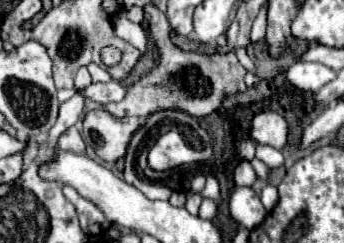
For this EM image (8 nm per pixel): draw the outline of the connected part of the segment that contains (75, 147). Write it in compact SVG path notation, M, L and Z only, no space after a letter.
M75 126L61 134L59 146L61 146L61 150L69 150L69 152L75 152L75 154L85 154L85 142L83 142L83 138L81 138L81 134Z

